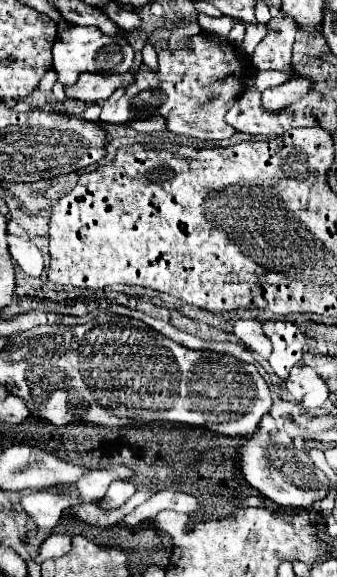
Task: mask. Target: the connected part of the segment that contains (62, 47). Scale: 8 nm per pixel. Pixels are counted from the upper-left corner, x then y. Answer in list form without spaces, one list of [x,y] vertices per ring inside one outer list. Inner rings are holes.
[[[71,25],[59,31],[57,41],[53,45],[53,67],[57,71],[57,81],[63,85],[75,83],[77,75],[83,71],[91,73],[127,73],[133,65],[133,49],[127,39],[103,35],[99,27],[79,27]]]

